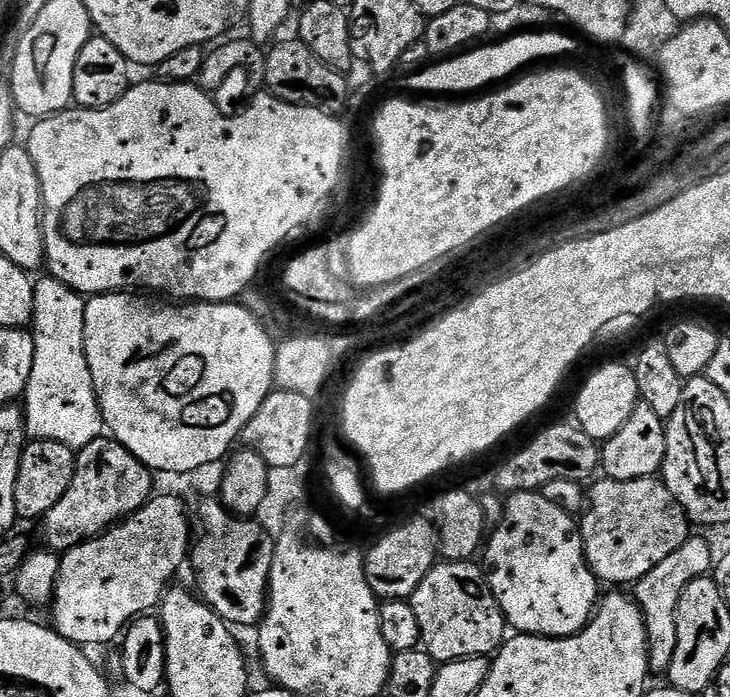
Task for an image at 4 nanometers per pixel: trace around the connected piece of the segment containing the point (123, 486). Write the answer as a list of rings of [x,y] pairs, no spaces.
[[[99,438],[76,452],[76,473],[70,490],[42,517],[44,540],[57,554],[69,552],[74,546],[95,540],[114,524],[143,508],[154,495],[153,471],[134,458],[117,440]]]

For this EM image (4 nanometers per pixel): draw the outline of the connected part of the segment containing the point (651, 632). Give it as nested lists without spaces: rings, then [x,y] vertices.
[[[696,536],[685,539],[674,554],[669,554],[667,558],[662,558],[650,574],[646,574],[637,580],[634,585],[634,599],[640,612],[644,616],[644,625],[648,635],[648,666],[653,673],[667,673],[668,667],[674,662],[674,650],[678,646],[678,602],[682,598],[682,590],[690,586],[700,576],[707,576],[713,571],[714,555],[712,548],[703,540]]]

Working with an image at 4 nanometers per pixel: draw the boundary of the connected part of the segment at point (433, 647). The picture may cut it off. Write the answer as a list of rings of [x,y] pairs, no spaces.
[[[444,562],[431,568],[422,578],[418,590],[410,597],[414,614],[418,618],[420,638],[423,651],[428,652],[433,660],[447,662],[450,660],[465,660],[471,656],[491,657],[500,651],[505,639],[506,621],[494,594],[488,589],[485,573],[472,562]]]

